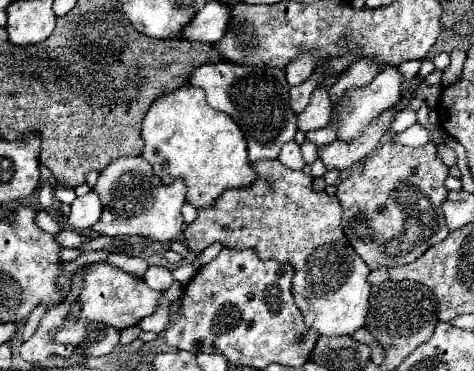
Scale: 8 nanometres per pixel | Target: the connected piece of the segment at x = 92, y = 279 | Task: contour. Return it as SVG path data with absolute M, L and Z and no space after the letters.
M105 261L89 265L89 267L85 267L85 273L83 273L83 289L77 295L77 303L81 307L79 315L77 315L77 319L73 319L73 315L67 315L63 321L63 327L55 331L53 339L55 339L55 343L69 343L69 345L77 347L87 337L87 327L91 323L111 325L119 331L133 327L141 319L145 319L157 311L157 305L159 305L159 299L163 297L163 293L165 291L151 289L141 277L129 275L129 273L121 271L119 267L113 267Z

